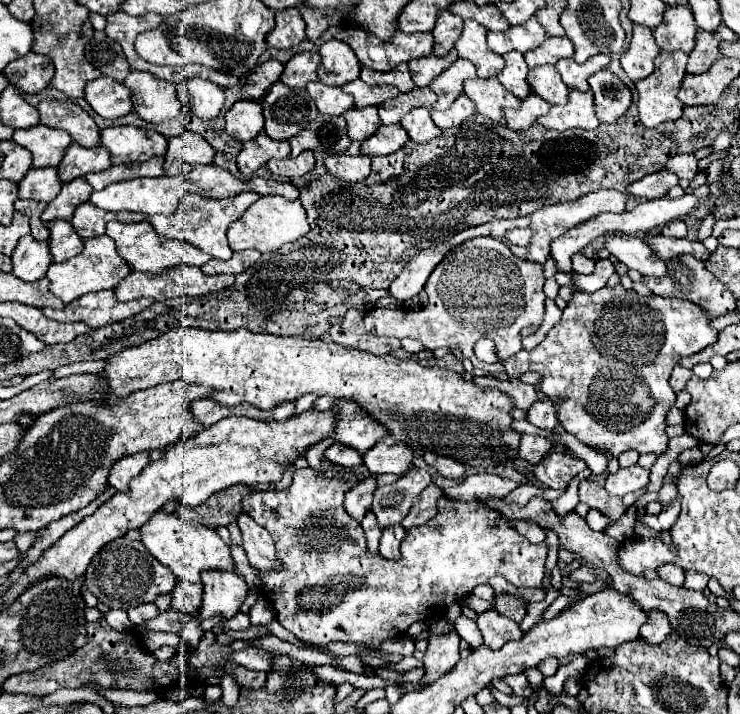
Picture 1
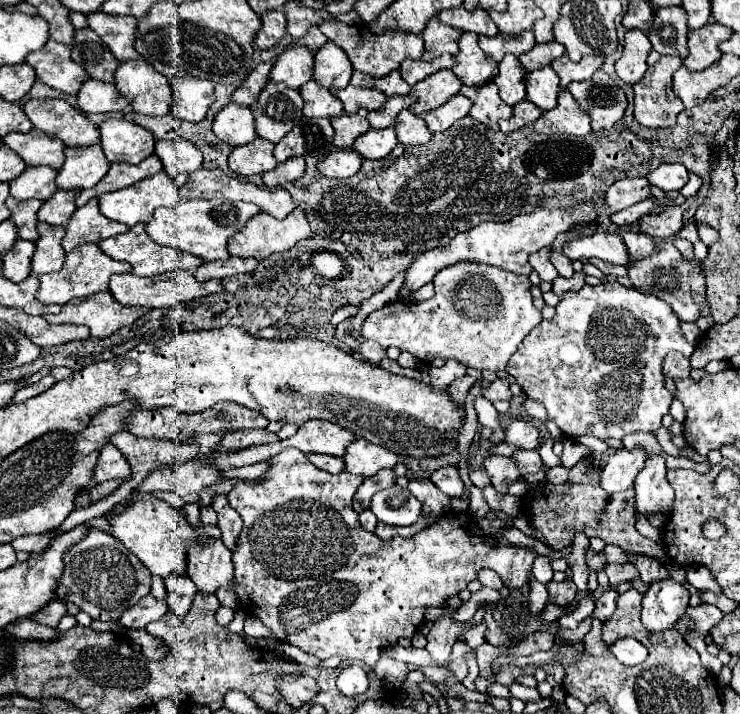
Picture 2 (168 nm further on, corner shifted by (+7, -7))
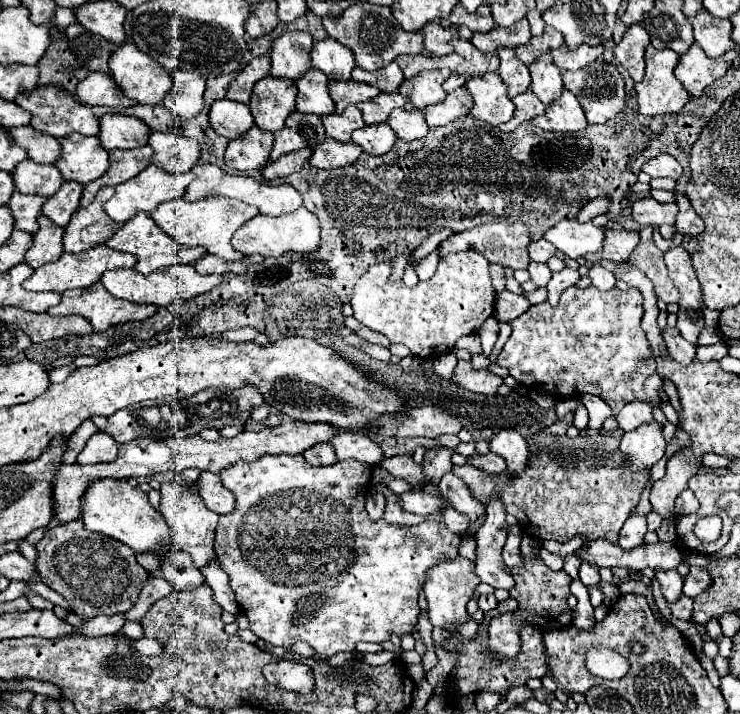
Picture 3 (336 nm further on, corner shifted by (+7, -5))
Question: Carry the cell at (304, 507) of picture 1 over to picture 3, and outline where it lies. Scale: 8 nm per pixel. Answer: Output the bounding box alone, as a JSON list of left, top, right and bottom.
[215,455,461,657]

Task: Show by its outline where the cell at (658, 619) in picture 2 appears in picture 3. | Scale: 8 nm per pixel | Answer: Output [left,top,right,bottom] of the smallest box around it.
[655,569,683,603]

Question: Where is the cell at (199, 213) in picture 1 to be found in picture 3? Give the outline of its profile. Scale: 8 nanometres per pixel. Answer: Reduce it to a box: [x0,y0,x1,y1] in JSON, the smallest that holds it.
[151,197,259,261]

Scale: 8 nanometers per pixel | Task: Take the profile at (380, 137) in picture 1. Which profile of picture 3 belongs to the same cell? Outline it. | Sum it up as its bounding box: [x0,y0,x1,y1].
[353,123,395,155]

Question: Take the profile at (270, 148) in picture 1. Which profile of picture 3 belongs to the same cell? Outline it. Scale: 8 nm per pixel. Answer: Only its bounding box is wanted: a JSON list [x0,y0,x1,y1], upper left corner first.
[225,125,273,171]

